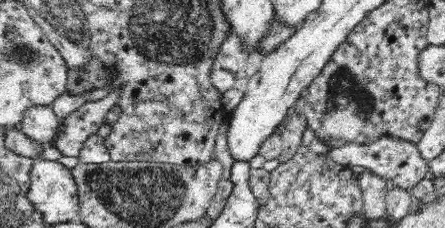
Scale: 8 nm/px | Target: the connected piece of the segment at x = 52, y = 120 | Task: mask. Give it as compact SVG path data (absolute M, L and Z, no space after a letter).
M38 105L31 107L24 114L18 129L25 132L25 135L33 141L49 145L58 135L62 121L54 113L51 105Z

